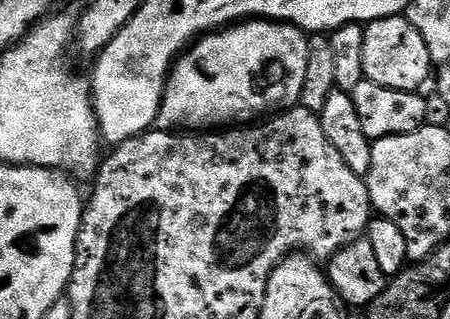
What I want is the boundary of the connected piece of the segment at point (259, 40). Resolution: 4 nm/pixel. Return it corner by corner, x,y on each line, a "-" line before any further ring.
248,19
239,21
223,30
201,36
185,53
178,56
170,73
170,78
166,80
166,91
162,95
162,104
158,110
158,121
156,124
159,131
172,131
175,133
206,133
211,129
230,129
235,125
250,125
261,115
265,117
281,113
297,104
302,97
304,89
304,73
308,69
308,49
310,40
307,32
300,27
294,27
290,23
279,23
269,19

